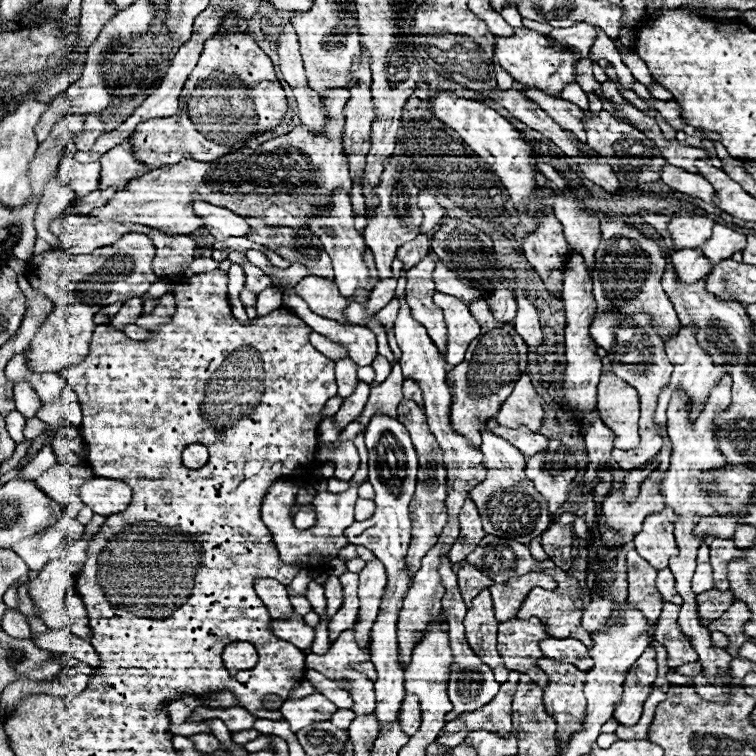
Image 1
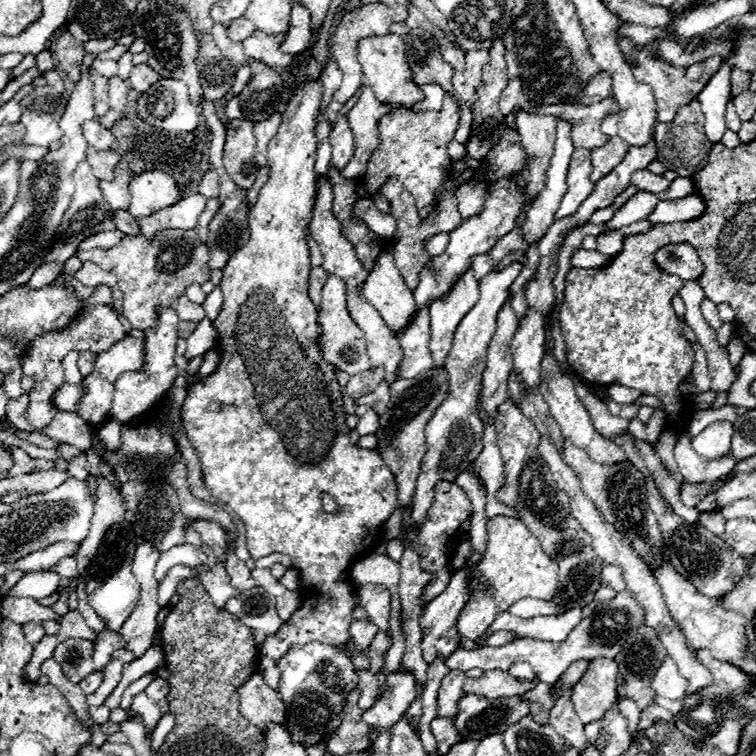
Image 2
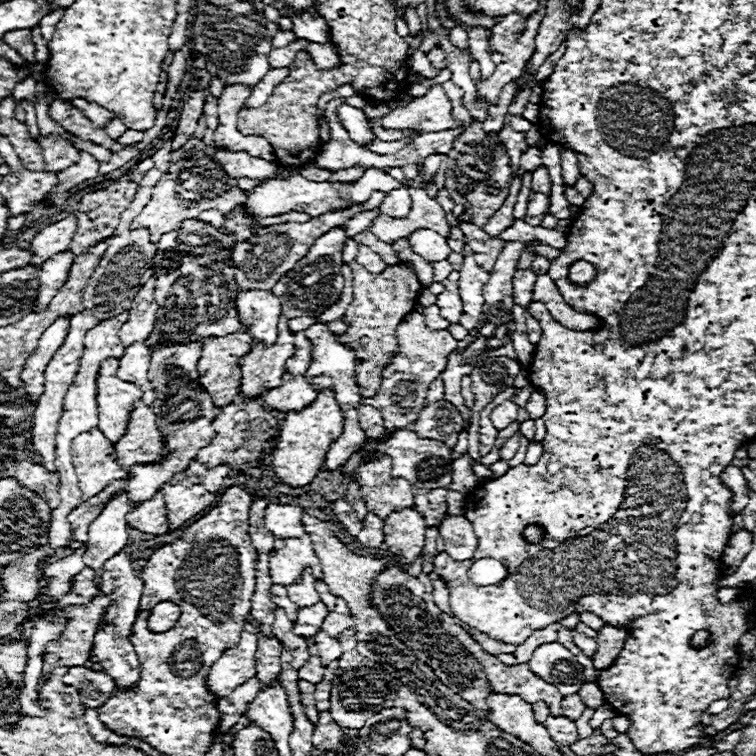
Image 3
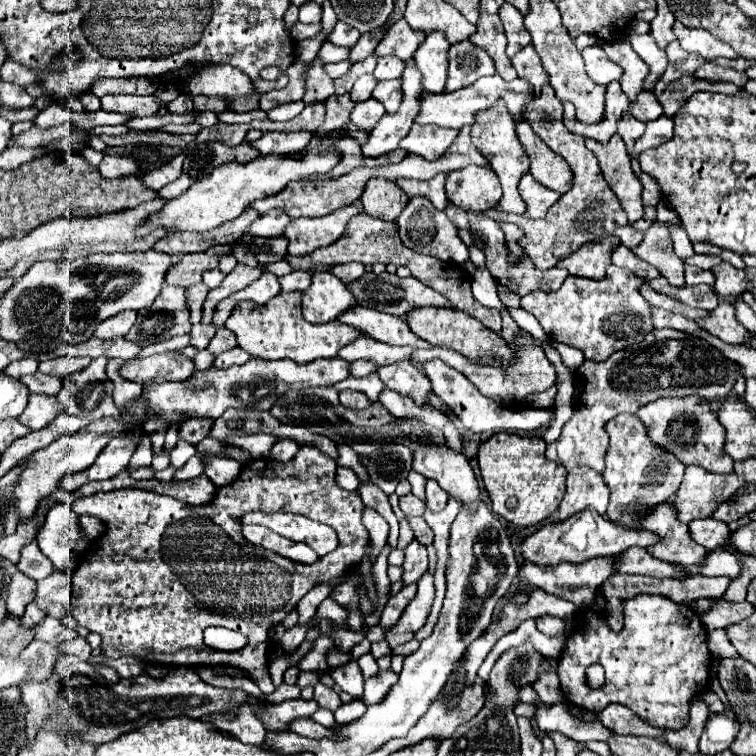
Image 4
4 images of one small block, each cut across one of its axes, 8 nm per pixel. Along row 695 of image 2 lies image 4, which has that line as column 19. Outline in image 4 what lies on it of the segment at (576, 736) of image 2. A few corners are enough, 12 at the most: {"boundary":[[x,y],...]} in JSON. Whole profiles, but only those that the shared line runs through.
{"boundary":[[36,540],[20,552],[18,570],[32,580],[42,580],[54,566]]}

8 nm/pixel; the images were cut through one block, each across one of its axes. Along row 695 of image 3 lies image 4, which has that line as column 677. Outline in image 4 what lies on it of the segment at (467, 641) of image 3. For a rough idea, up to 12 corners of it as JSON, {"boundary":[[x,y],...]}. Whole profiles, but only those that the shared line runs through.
{"boundary":[[670,502],[640,520],[658,542],[646,552],[660,560],[698,564],[706,550],[692,540]]}

